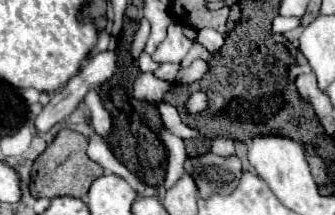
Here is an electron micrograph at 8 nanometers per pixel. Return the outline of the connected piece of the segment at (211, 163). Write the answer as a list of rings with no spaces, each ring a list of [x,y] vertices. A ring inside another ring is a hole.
[[[207,153],[195,159],[187,159],[185,171],[195,177],[199,187],[199,197],[209,199],[213,197],[215,189],[221,195],[229,195],[235,191],[241,179],[241,161],[237,157],[223,159],[213,153]]]

